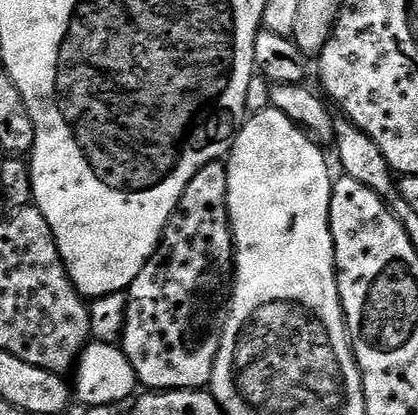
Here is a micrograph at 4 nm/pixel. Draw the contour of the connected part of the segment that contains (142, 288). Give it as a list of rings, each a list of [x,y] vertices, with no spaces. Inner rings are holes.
[[[223,161],[206,164],[186,184],[182,200],[164,235],[138,276],[128,285],[128,303],[124,309],[122,349],[136,373],[141,387],[152,392],[165,390],[203,391],[211,383],[214,360],[220,347],[222,307],[226,302],[226,287],[234,274],[232,227],[228,225],[228,167]]]

